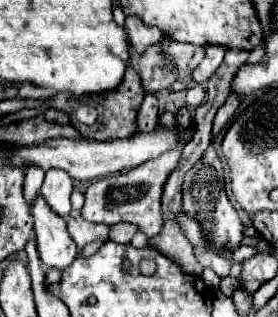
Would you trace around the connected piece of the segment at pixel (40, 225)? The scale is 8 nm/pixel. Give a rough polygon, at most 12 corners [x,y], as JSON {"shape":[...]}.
{"shape":[[41,196],[31,204],[41,262],[65,270],[77,258],[65,218]]}

